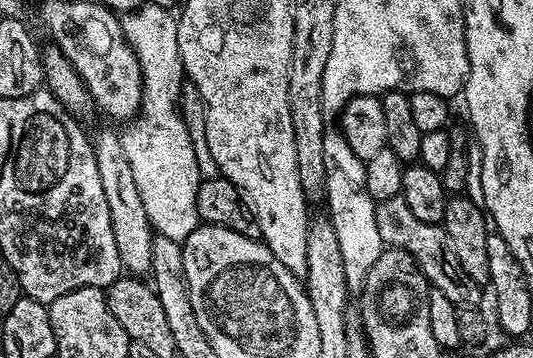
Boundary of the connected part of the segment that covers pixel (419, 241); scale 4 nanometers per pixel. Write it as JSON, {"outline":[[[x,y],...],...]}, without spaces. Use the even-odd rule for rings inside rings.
{"outline":[[[400,196],[377,203],[374,211],[376,212],[376,228],[380,231],[383,247],[408,252],[408,256],[412,256],[412,260],[416,260],[416,264],[424,272],[431,287],[444,292],[444,296],[448,296],[448,300],[452,300],[455,306],[474,308],[479,305],[478,301],[481,300],[482,293],[484,293],[483,287],[478,286],[476,280],[472,280],[472,276],[468,276],[468,272],[464,272],[464,268],[460,268],[460,260],[456,257],[456,251],[452,249],[452,240],[448,240],[448,232],[445,228],[440,224],[424,224],[424,220],[419,220],[408,209],[408,204]]]}

